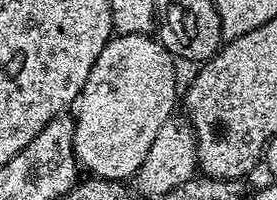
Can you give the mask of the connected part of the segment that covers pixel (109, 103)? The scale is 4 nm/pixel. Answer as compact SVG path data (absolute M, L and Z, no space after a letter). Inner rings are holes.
M125 33L112 36L111 40L107 42L107 45L101 51L101 55L97 55L97 63L93 63L93 71L89 71L89 79L85 83L82 93L79 94L77 102L79 113L77 112L75 117L75 160L79 162L86 172L88 169L88 174L110 182L123 183L134 178L135 173L145 159L145 155L149 155L149 147L153 147L153 139L157 139L157 131L165 122L172 120L174 113L171 112L175 109L175 64L177 64L177 61L172 53L168 51L165 45L159 44L158 40L151 35Z

